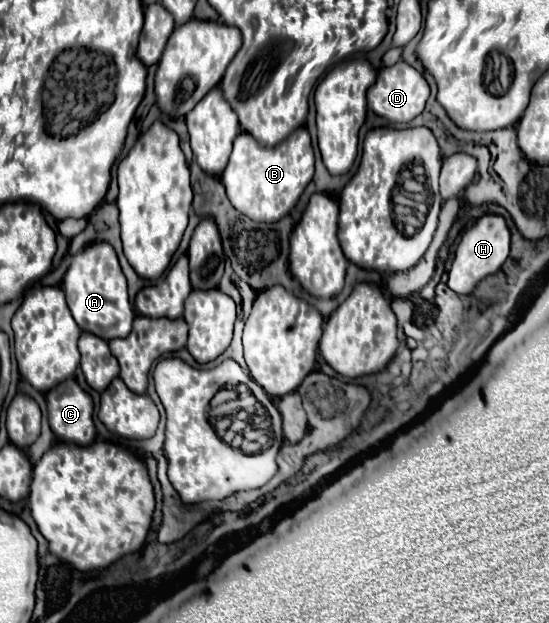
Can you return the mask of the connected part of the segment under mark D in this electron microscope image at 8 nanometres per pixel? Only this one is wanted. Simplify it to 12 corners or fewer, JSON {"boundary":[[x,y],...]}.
{"boundary":[[404,60],[380,68],[368,108],[410,122],[430,88]]}

